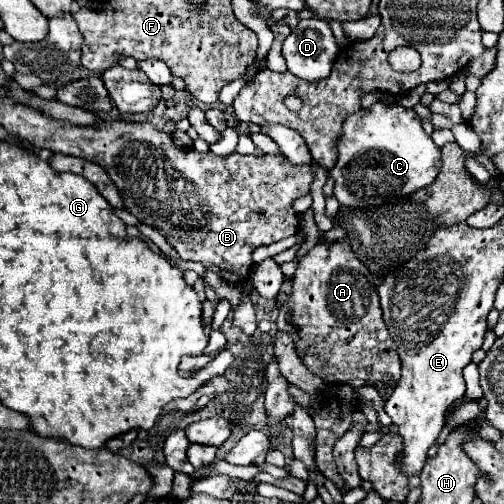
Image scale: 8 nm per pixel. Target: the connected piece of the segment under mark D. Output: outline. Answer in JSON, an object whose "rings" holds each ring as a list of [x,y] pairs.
{"rings":[[[309,18],[309,20],[299,20],[299,24],[291,30],[291,34],[283,42],[283,56],[287,60],[289,72],[303,80],[321,80],[327,78],[331,72],[331,66],[339,54],[339,46],[335,42],[335,36],[329,28],[329,24],[321,18]]]}

